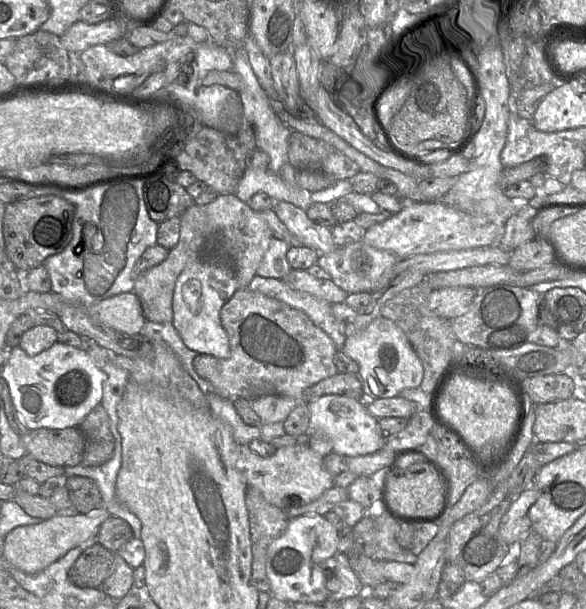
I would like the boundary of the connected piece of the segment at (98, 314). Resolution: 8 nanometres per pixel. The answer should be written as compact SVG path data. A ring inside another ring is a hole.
M134 292L122 293L85 308L93 321L130 336L140 336L147 320Z

